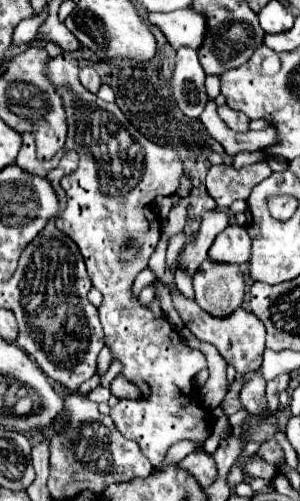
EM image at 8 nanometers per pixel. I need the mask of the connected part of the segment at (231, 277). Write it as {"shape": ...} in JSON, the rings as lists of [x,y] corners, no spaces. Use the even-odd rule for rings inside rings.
{"shape":[[[205,260],[203,270],[193,276],[197,304],[215,318],[231,316],[245,300],[245,278],[241,268]]]}

